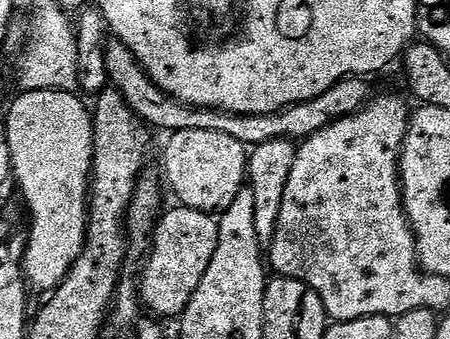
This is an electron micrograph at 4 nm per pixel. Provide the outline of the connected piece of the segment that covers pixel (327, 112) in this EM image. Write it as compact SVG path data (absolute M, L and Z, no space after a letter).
M111 38L106 45L106 69L113 90L119 91L128 101L128 105L142 118L142 122L151 129L173 133L188 129L212 129L216 133L228 133L228 137L236 137L236 141L245 143L251 148L259 147L264 141L288 139L301 141L324 129L329 123L348 117L365 107L371 98L372 90L365 78L351 77L342 79L328 93L320 93L312 101L298 103L294 107L284 107L270 115L232 115L229 111L214 111L210 107L189 107L176 97L164 93L150 80L146 70L136 61L130 49L121 41Z

